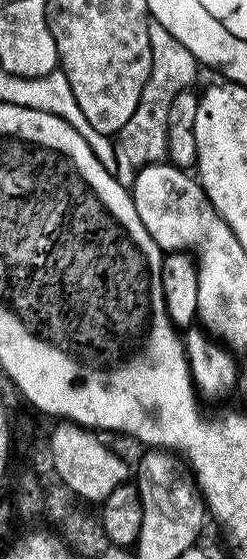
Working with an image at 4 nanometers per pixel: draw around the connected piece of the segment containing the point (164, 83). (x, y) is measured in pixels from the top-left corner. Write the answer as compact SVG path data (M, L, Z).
M149 19L148 33L150 34L150 54L152 55L152 69L148 75L146 86L138 98L138 106L134 114L130 114L130 122L122 126L118 134L120 152L133 164L133 169L139 170L148 165L159 164L168 155L166 142L166 114L170 114L170 102L179 92L187 92L196 80L198 61L162 22Z

